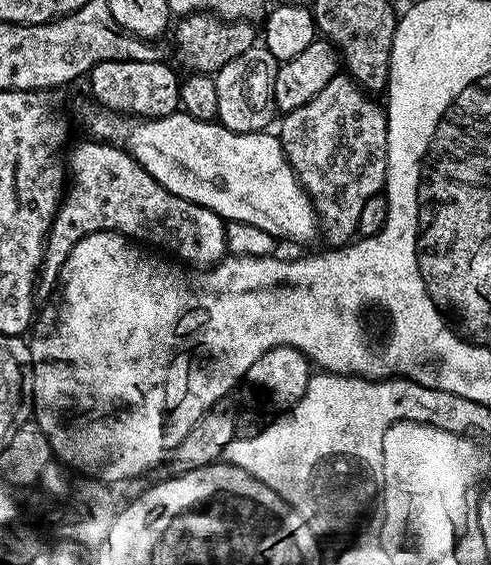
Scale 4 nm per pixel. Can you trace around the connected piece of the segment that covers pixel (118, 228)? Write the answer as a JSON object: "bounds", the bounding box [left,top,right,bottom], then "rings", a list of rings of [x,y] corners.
{"bounds":[39,142,227,292],"rings":[[[108,142],[89,143],[93,144],[81,144],[69,156],[67,172],[71,180],[73,176],[73,189],[66,196],[64,193],[57,211],[53,213],[53,223],[49,225],[49,234],[45,241],[45,258],[41,261],[39,269],[40,291],[41,288],[45,292],[51,291],[52,288],[54,291],[61,274],[61,267],[67,262],[73,247],[83,238],[96,232],[119,232],[123,236],[128,236],[137,242],[144,242],[146,245],[158,244],[159,247],[174,252],[169,254],[189,266],[212,266],[225,259],[227,255],[226,221],[195,202],[187,202],[171,194],[171,190],[155,182],[155,178],[151,178],[151,174],[147,174],[147,170],[139,166],[137,159],[129,155],[124,148],[117,148]]]}

